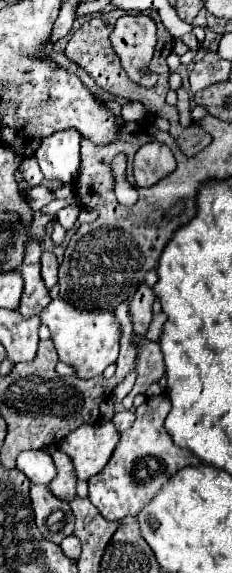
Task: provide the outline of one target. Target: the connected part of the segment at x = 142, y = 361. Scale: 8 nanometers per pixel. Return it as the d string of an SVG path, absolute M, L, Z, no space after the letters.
M136 335L136 351L138 351L138 363L136 363L138 379L136 379L134 389L122 401L122 405L126 409L132 407L132 399L138 393L144 393L154 381L158 381L164 375L164 357L162 357L158 343L152 343L148 339L142 339Z

